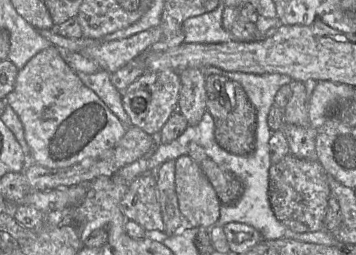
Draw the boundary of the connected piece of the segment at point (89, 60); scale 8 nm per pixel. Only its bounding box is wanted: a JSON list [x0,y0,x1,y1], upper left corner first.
[58,27,161,74]

